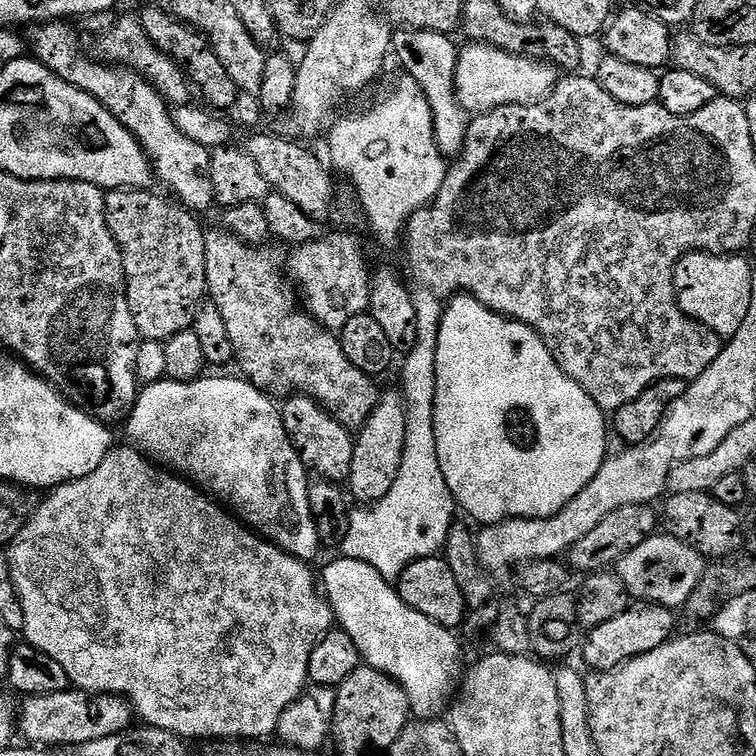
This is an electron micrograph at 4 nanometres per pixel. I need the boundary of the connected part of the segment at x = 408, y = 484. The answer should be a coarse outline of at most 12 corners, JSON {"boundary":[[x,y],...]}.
{"boundary":[[413,291],[418,342],[399,391],[406,446],[390,494],[356,506],[341,555],[388,581],[439,555],[458,505],[438,466],[446,307]]}

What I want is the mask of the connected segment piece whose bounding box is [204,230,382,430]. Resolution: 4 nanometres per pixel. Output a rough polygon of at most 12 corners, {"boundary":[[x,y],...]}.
{"boundary":[[204,238],[248,383],[363,428],[382,395],[274,249]]}

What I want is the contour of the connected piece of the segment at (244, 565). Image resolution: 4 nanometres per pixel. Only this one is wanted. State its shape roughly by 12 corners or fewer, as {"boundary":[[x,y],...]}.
{"boundary":[[135,448],[7,545],[23,639],[189,741],[271,737],[317,573]]}

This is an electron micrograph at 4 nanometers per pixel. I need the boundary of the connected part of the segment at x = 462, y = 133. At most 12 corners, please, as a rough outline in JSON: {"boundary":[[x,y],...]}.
{"boundary":[[405,28],[392,52],[430,102],[438,148],[459,156],[470,113],[458,102],[460,48]]}

